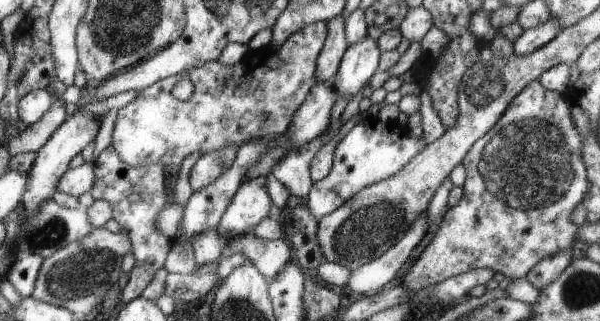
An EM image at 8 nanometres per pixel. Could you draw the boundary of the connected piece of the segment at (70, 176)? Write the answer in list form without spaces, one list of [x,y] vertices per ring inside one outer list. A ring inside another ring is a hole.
[[[79,153],[74,155],[68,164],[68,169],[57,179],[55,190],[77,197],[92,187],[95,178],[94,170],[83,162]]]

